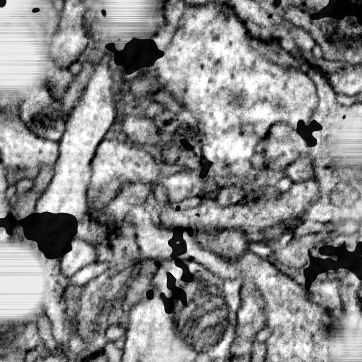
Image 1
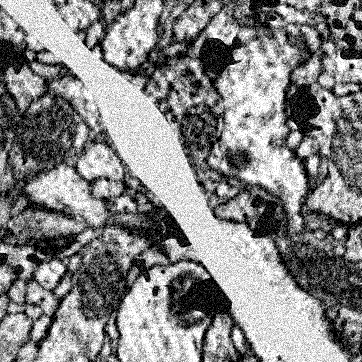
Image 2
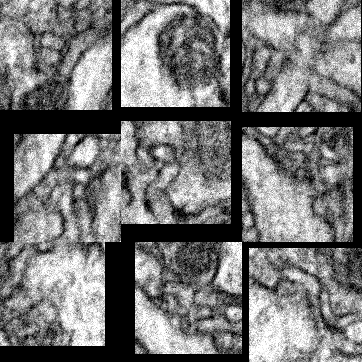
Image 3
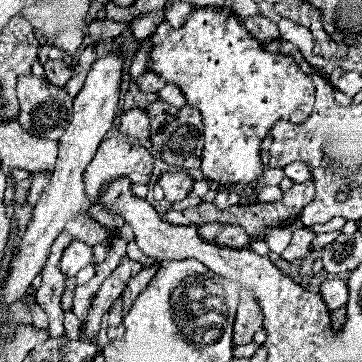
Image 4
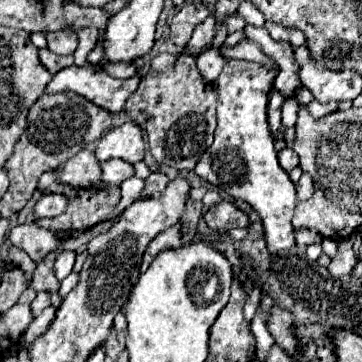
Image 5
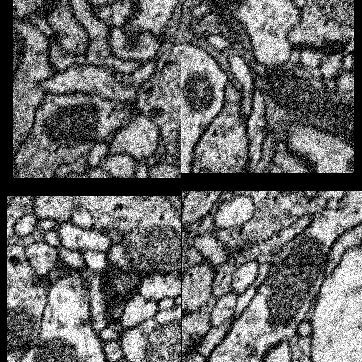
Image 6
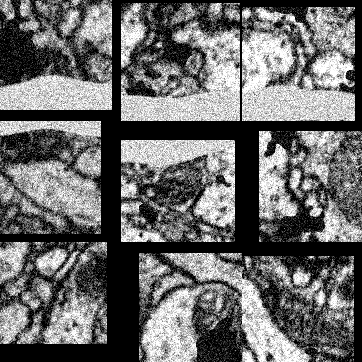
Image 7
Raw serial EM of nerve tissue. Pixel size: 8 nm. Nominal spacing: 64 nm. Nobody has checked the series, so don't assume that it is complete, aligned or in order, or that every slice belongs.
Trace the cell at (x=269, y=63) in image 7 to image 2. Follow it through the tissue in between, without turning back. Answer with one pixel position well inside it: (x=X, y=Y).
(x=256, y=77)

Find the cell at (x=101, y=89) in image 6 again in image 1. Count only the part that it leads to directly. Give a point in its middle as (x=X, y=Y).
(x=140, y=130)

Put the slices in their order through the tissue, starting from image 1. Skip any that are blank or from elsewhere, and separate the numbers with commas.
1, 4, 3, 7, 2, 5, 6

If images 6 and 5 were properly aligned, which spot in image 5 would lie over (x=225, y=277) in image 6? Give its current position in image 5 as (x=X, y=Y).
(x=44, y=268)

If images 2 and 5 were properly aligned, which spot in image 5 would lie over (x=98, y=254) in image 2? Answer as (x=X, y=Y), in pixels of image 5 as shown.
(x=111, y=243)

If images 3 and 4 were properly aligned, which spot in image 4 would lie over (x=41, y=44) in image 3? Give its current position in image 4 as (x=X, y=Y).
(x=50, y=55)

